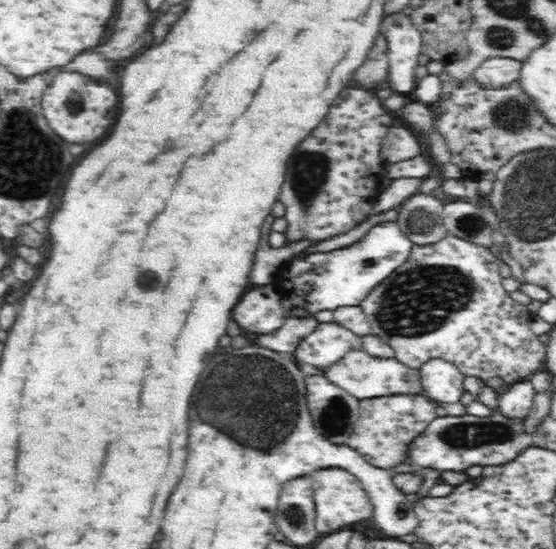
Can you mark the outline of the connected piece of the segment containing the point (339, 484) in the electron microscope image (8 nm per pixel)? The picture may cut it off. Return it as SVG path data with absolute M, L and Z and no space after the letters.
M330 468L312 472L309 476L314 488L315 528L322 533L331 533L373 516L373 505L359 479L343 469Z

